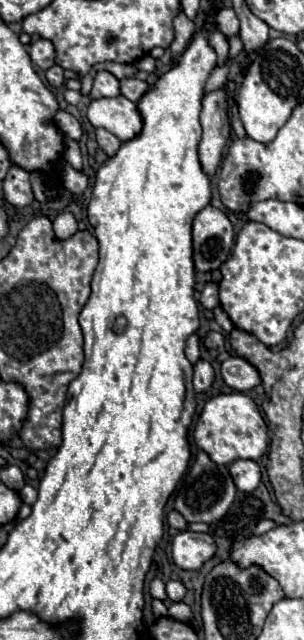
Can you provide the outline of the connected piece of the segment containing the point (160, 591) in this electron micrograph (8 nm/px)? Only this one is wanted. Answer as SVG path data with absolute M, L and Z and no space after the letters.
M154 579L150 583L150 593L154 599L160 599L160 601L168 601L168 595L166 595L166 585L162 579Z

